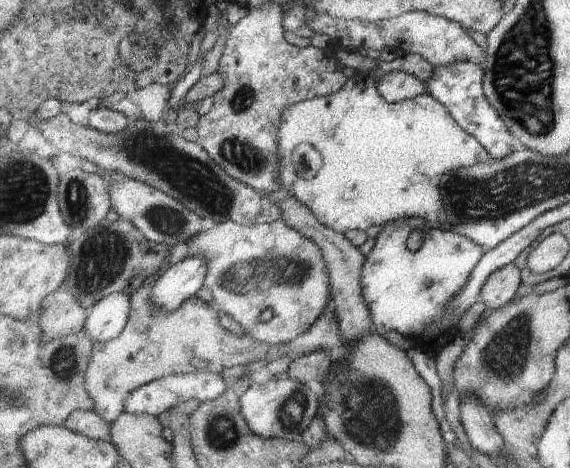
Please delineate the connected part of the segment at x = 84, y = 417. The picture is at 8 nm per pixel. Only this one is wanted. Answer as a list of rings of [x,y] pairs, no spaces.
[[[97,410],[75,411],[74,415],[65,422],[65,426],[98,441],[113,441],[110,424]]]

